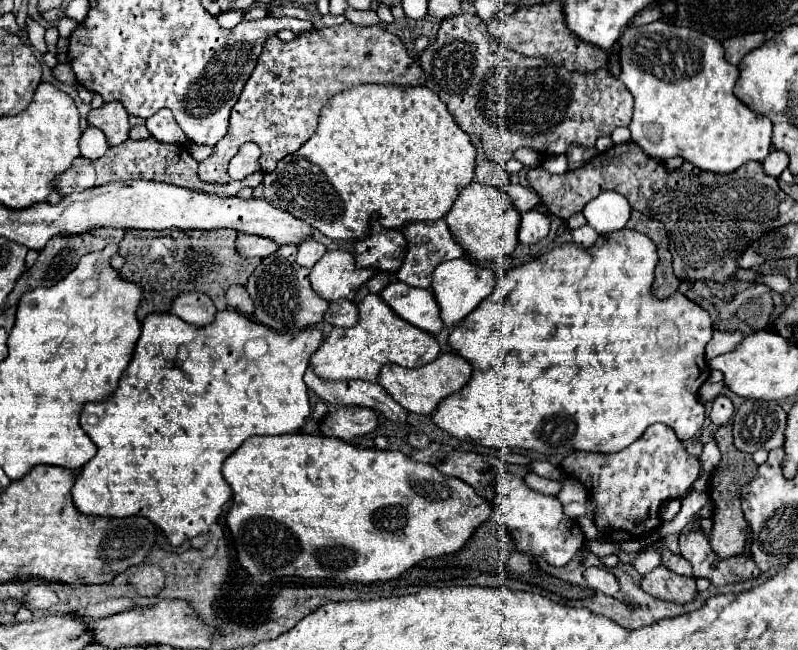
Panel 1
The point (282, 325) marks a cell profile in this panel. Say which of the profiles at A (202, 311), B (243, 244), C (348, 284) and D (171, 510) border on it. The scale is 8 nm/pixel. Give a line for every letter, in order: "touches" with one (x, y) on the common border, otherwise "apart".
A: apart
B: touches (270, 254)
C: touches (314, 290)
D: touches (275, 329)

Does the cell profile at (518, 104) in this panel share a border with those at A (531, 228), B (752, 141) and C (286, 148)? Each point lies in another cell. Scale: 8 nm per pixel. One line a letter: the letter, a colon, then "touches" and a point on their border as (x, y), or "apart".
A: apart
B: touches (632, 97)
C: touches (423, 71)

